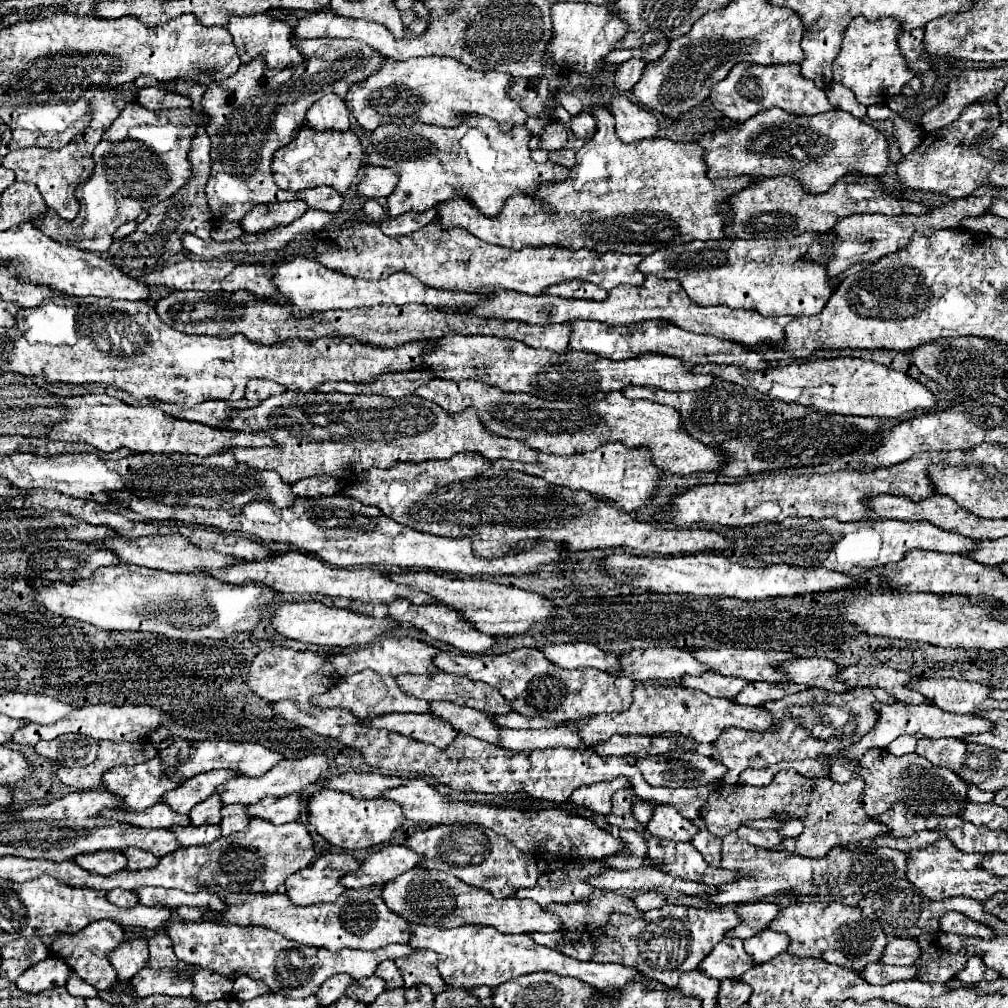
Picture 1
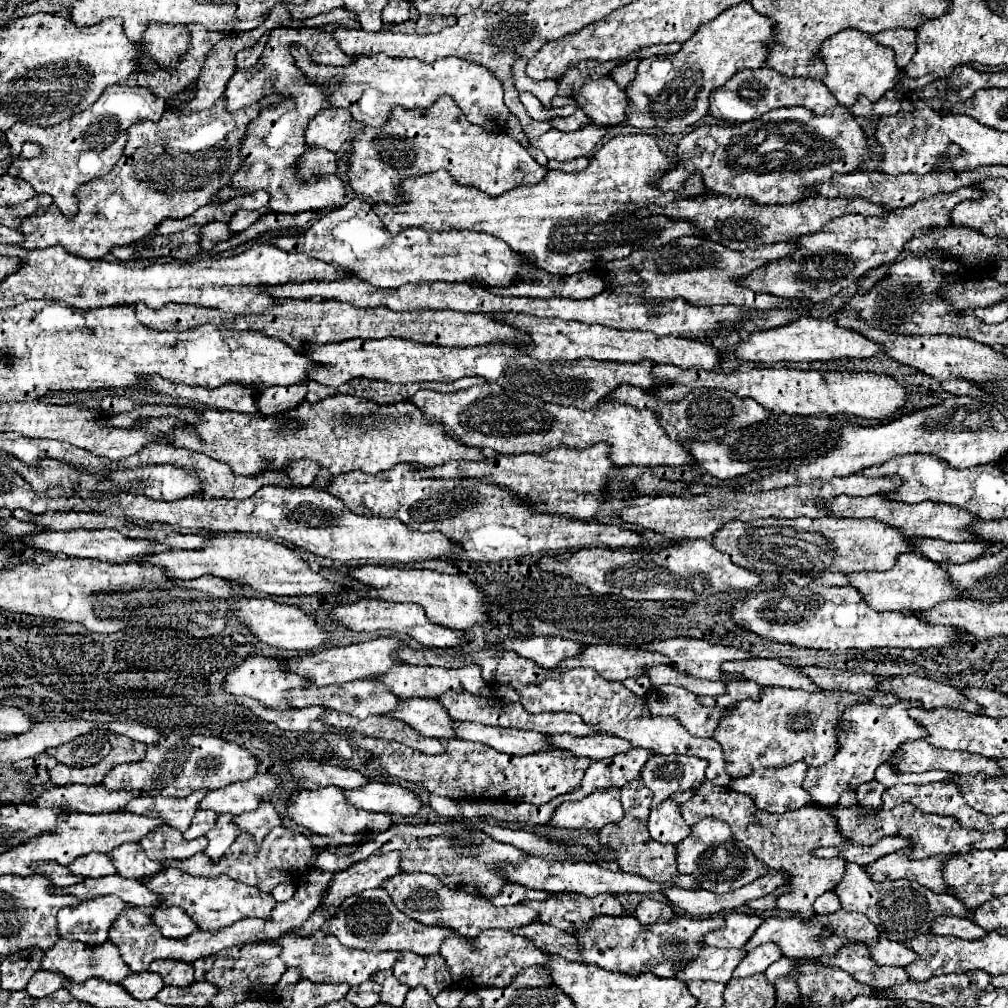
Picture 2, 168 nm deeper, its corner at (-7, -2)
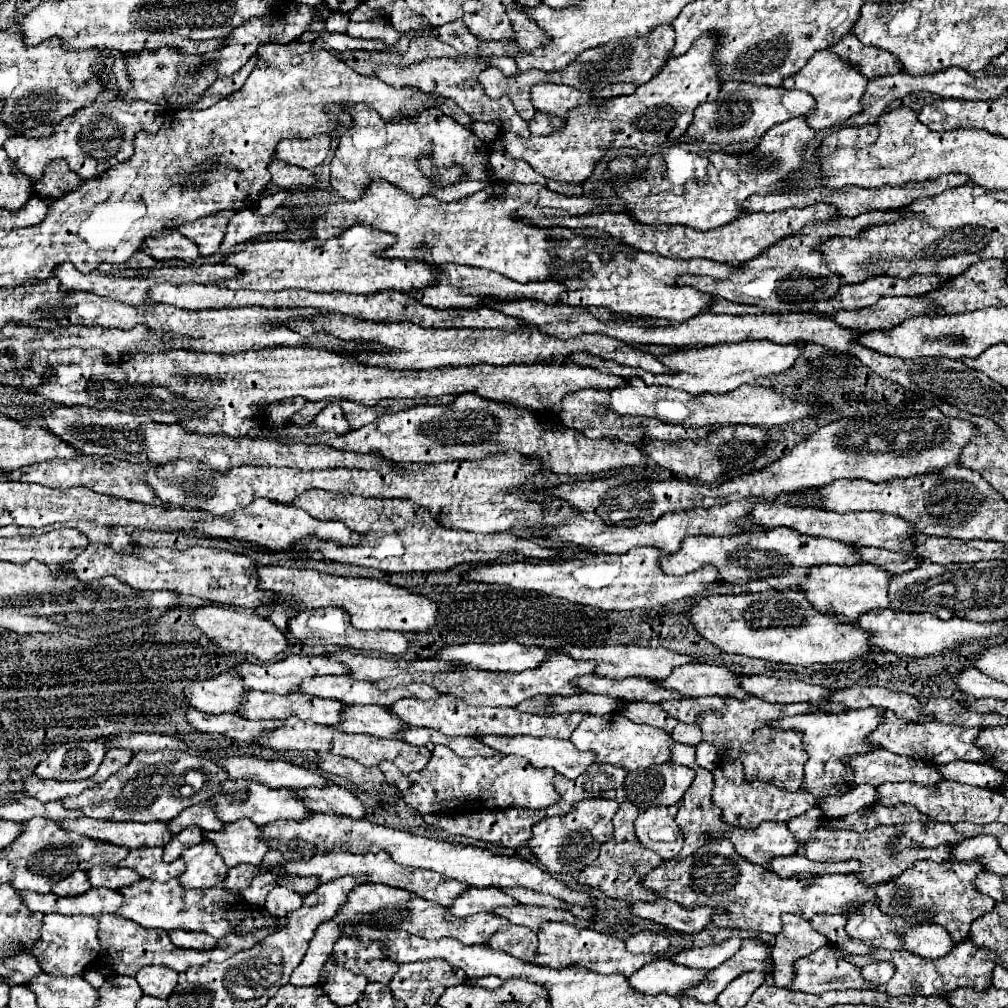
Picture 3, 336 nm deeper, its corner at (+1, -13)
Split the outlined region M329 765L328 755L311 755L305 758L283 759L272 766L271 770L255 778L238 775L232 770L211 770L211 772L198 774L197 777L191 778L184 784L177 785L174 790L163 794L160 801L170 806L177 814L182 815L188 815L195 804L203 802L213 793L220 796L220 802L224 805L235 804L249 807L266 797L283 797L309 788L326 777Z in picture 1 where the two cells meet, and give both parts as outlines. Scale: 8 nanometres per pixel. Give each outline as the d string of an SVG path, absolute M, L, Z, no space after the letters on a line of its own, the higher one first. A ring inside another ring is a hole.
M311 755L305 756L305 758L283 759L262 776L250 778L237 775L235 778L223 782L223 784L217 786L216 793L220 796L220 802L224 805L235 804L249 807L266 797L283 797L309 788L312 784L326 777L329 765L328 755Z
M211 770L198 774L177 788L163 794L161 802L170 806L177 814L188 815L195 804L203 802L211 794L216 793L217 786L235 778L238 774L232 770Z

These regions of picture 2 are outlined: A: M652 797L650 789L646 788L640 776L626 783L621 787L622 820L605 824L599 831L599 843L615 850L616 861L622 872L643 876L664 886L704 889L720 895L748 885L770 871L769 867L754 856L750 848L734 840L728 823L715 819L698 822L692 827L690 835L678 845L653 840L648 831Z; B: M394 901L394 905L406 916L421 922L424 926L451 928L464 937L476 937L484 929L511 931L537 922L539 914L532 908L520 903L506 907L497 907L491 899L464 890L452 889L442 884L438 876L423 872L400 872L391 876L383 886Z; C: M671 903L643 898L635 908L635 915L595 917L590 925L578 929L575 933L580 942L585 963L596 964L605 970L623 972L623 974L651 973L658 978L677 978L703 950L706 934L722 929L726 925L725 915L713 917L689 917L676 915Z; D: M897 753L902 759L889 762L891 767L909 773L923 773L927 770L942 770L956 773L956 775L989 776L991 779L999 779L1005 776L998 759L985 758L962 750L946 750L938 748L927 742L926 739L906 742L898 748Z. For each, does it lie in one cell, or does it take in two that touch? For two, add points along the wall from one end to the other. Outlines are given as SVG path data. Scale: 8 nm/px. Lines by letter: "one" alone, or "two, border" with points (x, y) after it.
A: two, border (677, 845), (675, 854), (677, 869), (681, 873), (688, 873), (701, 888)
B: one
C: two, border (635, 915), (645, 924), (660, 919), (669, 919), (674, 916)
D: one

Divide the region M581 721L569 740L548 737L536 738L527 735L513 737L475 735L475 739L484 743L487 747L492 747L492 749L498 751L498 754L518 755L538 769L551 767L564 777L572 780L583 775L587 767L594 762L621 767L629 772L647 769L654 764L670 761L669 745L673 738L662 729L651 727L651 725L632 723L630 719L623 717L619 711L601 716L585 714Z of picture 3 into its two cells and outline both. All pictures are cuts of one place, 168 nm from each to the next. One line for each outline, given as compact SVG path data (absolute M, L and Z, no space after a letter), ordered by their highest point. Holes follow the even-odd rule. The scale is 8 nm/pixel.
M619 711L601 716L585 714L581 721L569 740L579 752L593 754L595 763L621 767L629 772L647 769L654 764L670 761L669 745L673 738L662 729L651 727L651 725L632 723Z
M475 735L478 742L484 743L487 747L492 747L498 754L503 755L518 755L523 757L534 767L546 768L551 767L558 773L564 775L568 779L576 779L579 775L583 775L589 765L594 763L595 756L591 753L579 752L576 746L570 740L562 740L558 738L536 738L527 735L519 736L499 736L499 735Z

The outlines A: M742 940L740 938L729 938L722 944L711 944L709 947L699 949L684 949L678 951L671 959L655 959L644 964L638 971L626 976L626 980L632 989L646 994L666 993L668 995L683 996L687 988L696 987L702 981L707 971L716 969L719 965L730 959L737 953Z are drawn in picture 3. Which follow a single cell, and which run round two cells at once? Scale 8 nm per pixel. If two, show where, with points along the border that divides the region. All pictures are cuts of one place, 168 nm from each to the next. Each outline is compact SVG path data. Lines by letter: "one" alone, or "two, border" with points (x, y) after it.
A: two, border (671, 959), (677, 964), (706, 971)

